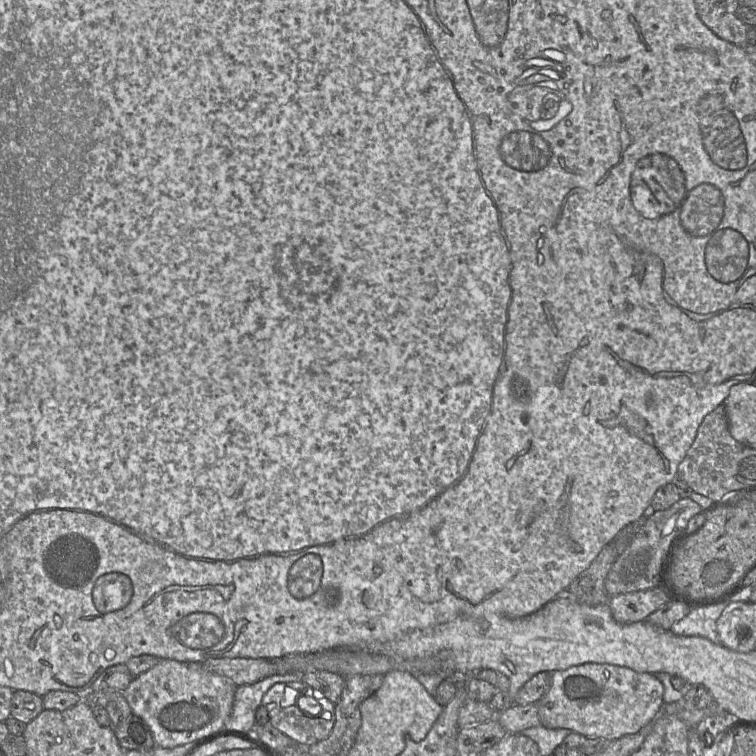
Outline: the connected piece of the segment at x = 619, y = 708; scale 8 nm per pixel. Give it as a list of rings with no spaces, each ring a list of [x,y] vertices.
[[[586,663],[572,666],[551,673],[550,686],[538,702],[540,725],[549,729],[569,729],[586,738],[610,742],[637,733],[655,719],[663,706],[663,694],[662,683],[651,673],[638,673],[630,668],[611,664]]]

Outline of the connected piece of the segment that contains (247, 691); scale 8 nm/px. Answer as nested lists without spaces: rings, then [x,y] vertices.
[[[300,673],[272,675],[253,684],[237,686],[234,696],[232,712],[230,716],[225,720],[224,727],[227,729],[232,729],[236,732],[257,736],[257,734],[253,730],[256,726],[256,710],[260,705],[262,705],[263,696],[276,683],[288,683],[296,681],[301,681]]]

